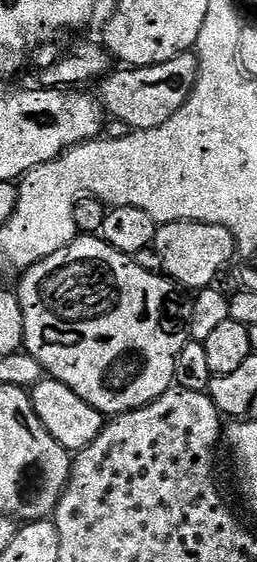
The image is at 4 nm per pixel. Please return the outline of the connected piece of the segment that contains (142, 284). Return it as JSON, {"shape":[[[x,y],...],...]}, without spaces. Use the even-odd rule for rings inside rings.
{"shape":[[[75,236],[71,243],[57,252],[53,256],[45,256],[37,264],[26,267],[22,271],[23,279],[17,285],[17,293],[21,300],[21,312],[25,312],[25,340],[23,341],[26,353],[32,354],[50,377],[61,380],[81,400],[85,400],[93,408],[97,408],[104,416],[114,416],[124,414],[130,410],[141,408],[157,396],[161,396],[166,390],[171,389],[175,380],[175,365],[177,364],[177,352],[185,348],[189,340],[189,323],[191,320],[192,299],[176,283],[162,273],[154,274],[151,270],[146,270],[143,266],[138,266],[136,259],[129,254],[123,254],[117,248],[113,248],[108,242],[103,241],[99,236]]]}

